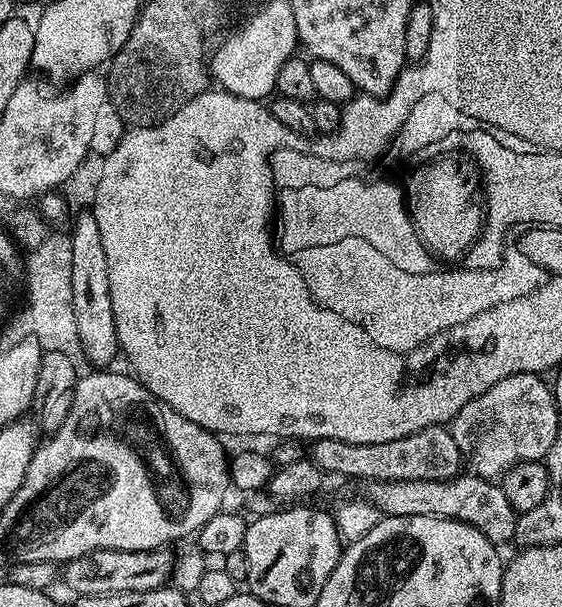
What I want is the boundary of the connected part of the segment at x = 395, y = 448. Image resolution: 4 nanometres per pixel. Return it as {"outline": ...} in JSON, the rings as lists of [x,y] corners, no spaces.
{"outline":[[[437,424],[425,427],[416,434],[406,435],[404,438],[393,439],[392,442],[380,442],[379,444],[353,444],[352,442],[340,442],[336,438],[320,438],[313,441],[308,448],[308,458],[324,474],[330,472],[334,476],[356,476],[366,479],[366,482],[376,480],[449,480],[461,473],[464,457],[456,445],[455,436],[449,427]]]}

